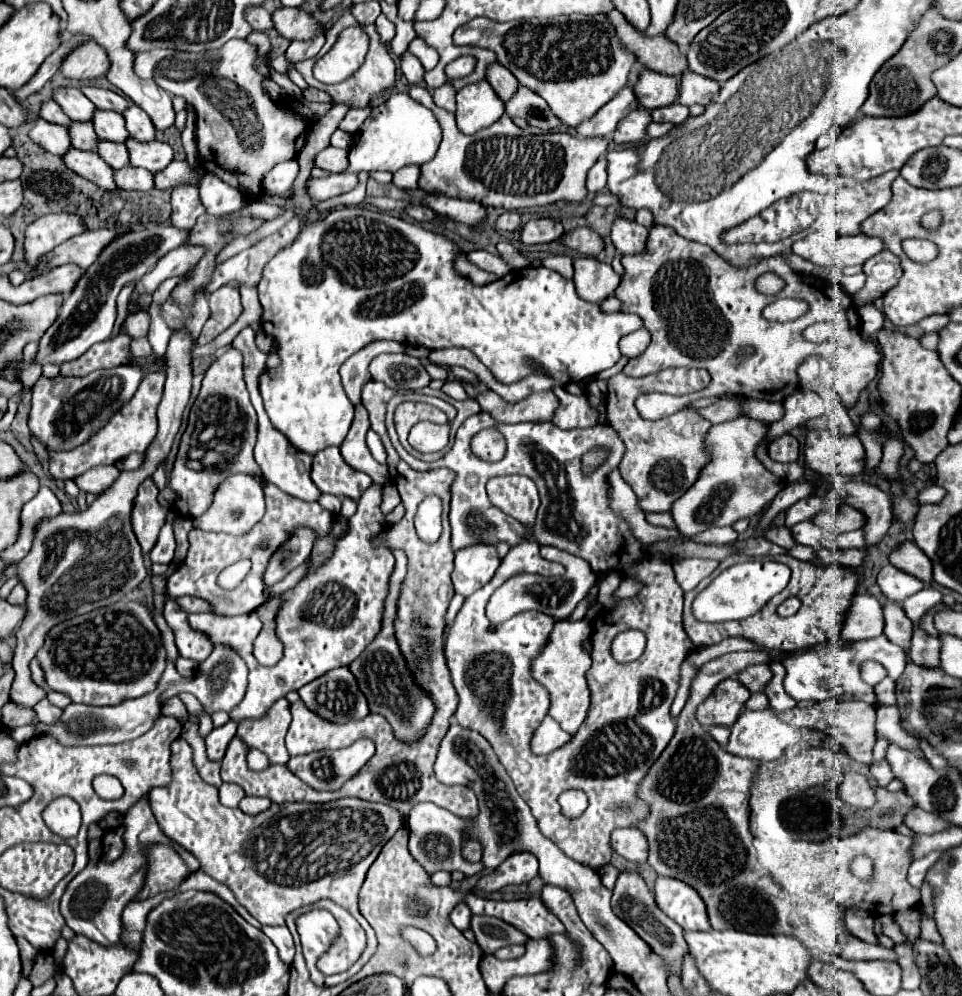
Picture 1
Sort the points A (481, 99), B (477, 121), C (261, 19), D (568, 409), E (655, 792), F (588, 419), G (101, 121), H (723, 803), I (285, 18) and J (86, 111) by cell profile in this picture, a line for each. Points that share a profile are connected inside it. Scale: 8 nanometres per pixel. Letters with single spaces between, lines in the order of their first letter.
A B
C
D F
E H
G
I
J

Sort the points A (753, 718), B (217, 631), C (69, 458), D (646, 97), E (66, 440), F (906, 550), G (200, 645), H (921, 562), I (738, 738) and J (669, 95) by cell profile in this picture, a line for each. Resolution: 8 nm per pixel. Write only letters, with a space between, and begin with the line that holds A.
A I
B
C
D J
E
F H
G

